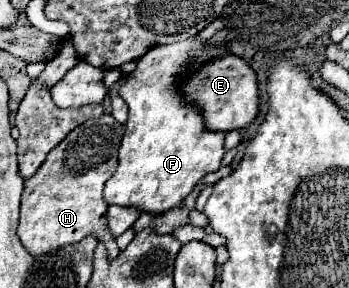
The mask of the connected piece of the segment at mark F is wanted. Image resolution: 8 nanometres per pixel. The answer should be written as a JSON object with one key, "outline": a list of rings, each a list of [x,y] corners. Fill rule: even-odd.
{"outline":[[[189,38],[177,44],[155,46],[137,62],[137,68],[121,86],[121,98],[129,106],[129,118],[119,146],[117,172],[107,180],[103,190],[107,204],[165,214],[181,208],[205,174],[219,170],[225,154],[225,134],[205,130],[201,114],[181,98],[177,86],[185,70],[197,68],[185,64],[199,64],[221,54],[227,54],[223,44],[209,46],[207,40]]]}

